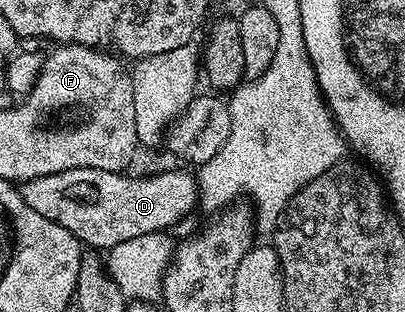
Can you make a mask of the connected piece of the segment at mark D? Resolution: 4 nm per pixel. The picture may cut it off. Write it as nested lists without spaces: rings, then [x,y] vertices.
[[[68,169],[66,172],[51,173],[50,176],[23,182],[18,189],[30,208],[66,228],[79,242],[94,250],[109,250],[126,240],[159,235],[167,226],[182,221],[196,206],[198,182],[184,170],[164,170],[149,178],[134,178],[130,175],[113,170]]]

